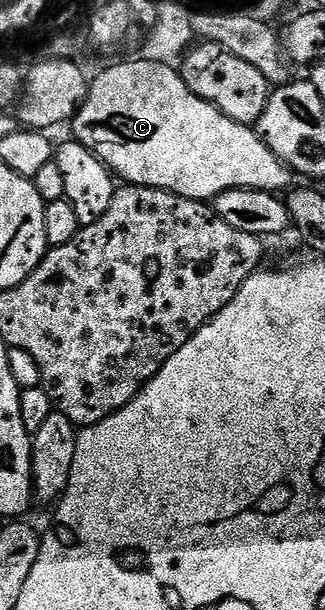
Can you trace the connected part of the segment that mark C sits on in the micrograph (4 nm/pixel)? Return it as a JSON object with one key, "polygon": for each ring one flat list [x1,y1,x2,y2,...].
{"polygon":[[136,57,132,63,115,63,112,67,107,67,99,76,90,80,85,101,80,105,79,112,75,118,70,120,69,127,75,130,74,138,83,143,110,169,122,182,127,185,137,187,156,187,162,191,171,191,175,195,180,195,186,199,198,199,200,201,214,200,215,196,232,191,238,187,249,187,253,191,269,191,272,193,283,193,292,186,293,172,291,168,286,167,281,160,276,157,265,145,265,141,259,136,258,130,252,129,248,124,238,123,225,113,221,113,211,103,205,102,201,97,197,97,185,85,182,74,176,68,169,65,158,64,157,61,145,60,142,57]]}

